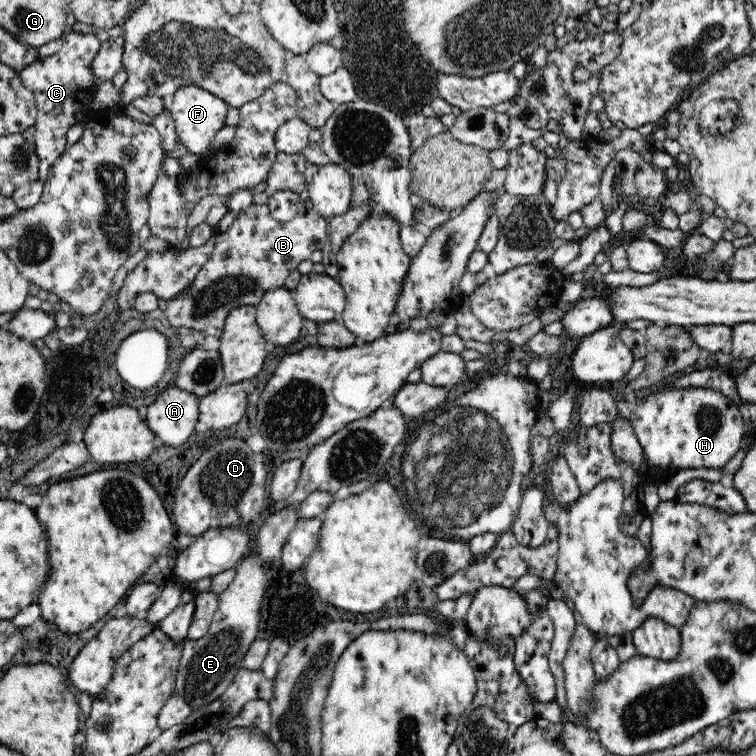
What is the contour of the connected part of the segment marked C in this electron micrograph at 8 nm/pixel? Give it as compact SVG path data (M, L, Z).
M68 29L62 36L63 42L56 54L39 58L24 70L19 71L24 87L34 93L36 99L37 119L35 133L32 137L38 157L38 178L44 183L55 160L66 150L66 132L80 120L76 112L90 102L90 94L96 88L93 85L92 60L101 46L100 39L92 32L73 31Z

